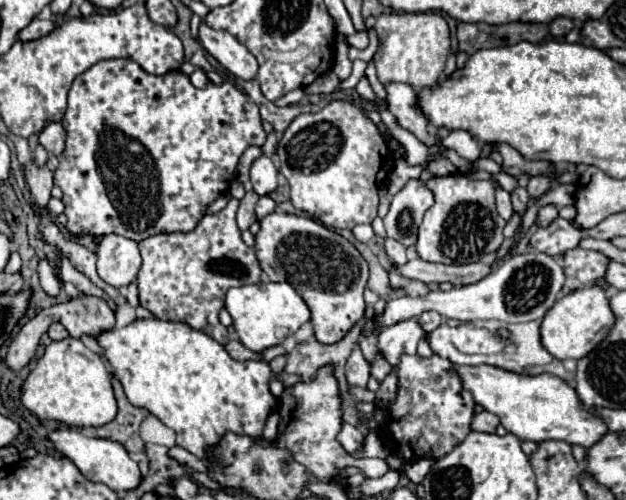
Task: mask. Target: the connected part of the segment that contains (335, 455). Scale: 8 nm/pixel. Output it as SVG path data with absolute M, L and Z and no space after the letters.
M332 364L322 366L312 380L296 382L294 386L284 388L278 400L278 416L280 416L280 424L278 424L276 446L290 450L294 462L300 462L318 482L336 480L338 472L348 466L360 468L368 478L380 478L382 474L386 474L386 470L390 470L386 460L354 458L336 440L338 432L342 430L342 400Z

